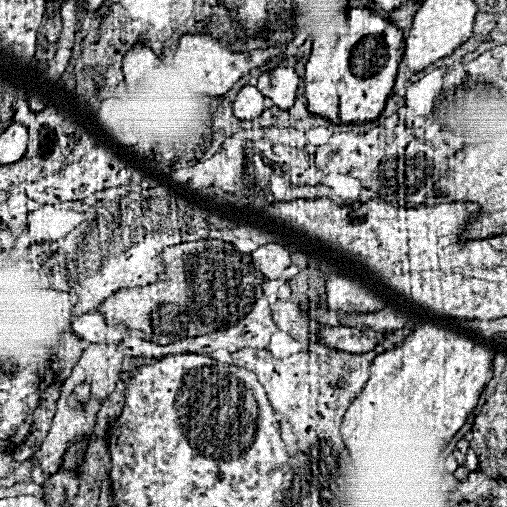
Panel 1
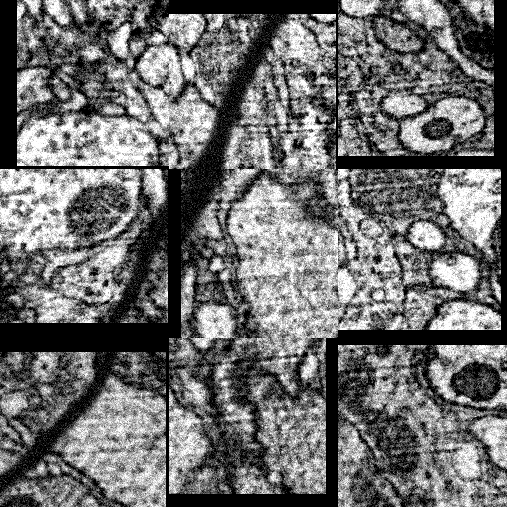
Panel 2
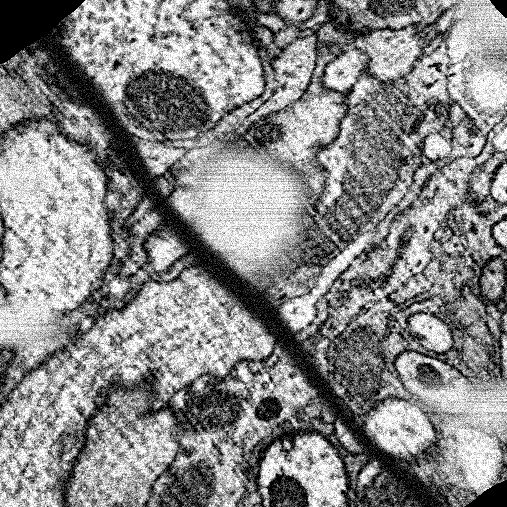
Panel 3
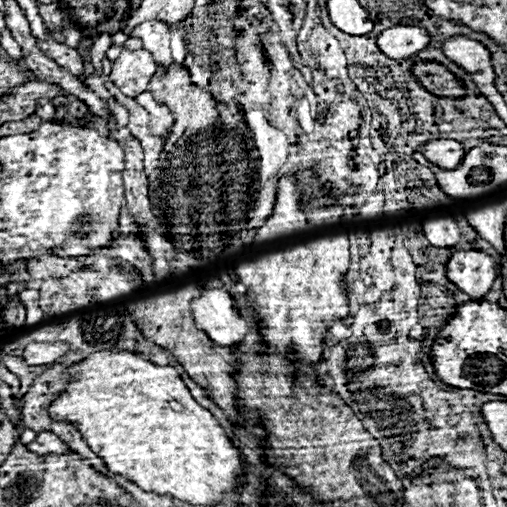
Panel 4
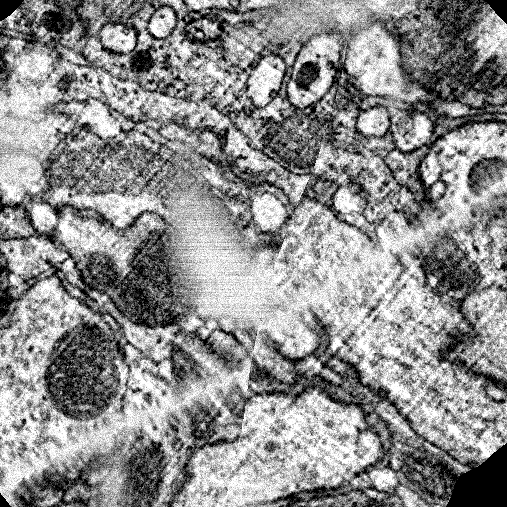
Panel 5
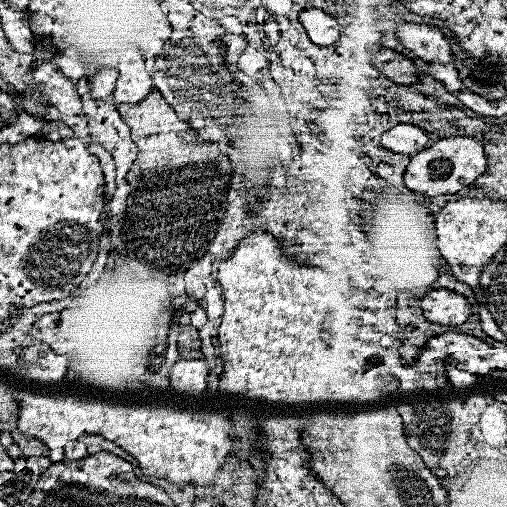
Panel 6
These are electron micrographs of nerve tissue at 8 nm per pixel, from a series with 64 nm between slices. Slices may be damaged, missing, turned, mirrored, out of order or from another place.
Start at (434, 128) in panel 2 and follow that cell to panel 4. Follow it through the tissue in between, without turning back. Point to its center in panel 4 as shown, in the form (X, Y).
(490, 169)

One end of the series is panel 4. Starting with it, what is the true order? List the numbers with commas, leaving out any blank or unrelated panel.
4, 2, 6, 3, 5, 1

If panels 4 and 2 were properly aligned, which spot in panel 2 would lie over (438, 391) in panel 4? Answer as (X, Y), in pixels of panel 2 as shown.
(435, 407)

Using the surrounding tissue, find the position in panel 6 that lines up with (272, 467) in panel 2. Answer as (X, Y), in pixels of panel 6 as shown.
(312, 467)

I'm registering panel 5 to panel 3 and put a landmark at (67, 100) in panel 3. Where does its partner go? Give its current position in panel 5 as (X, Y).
(157, 492)

